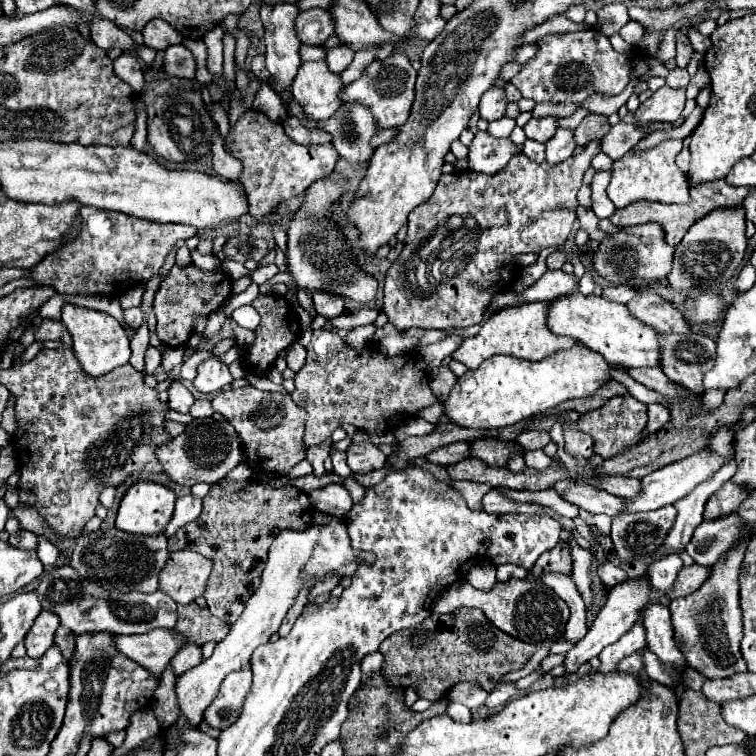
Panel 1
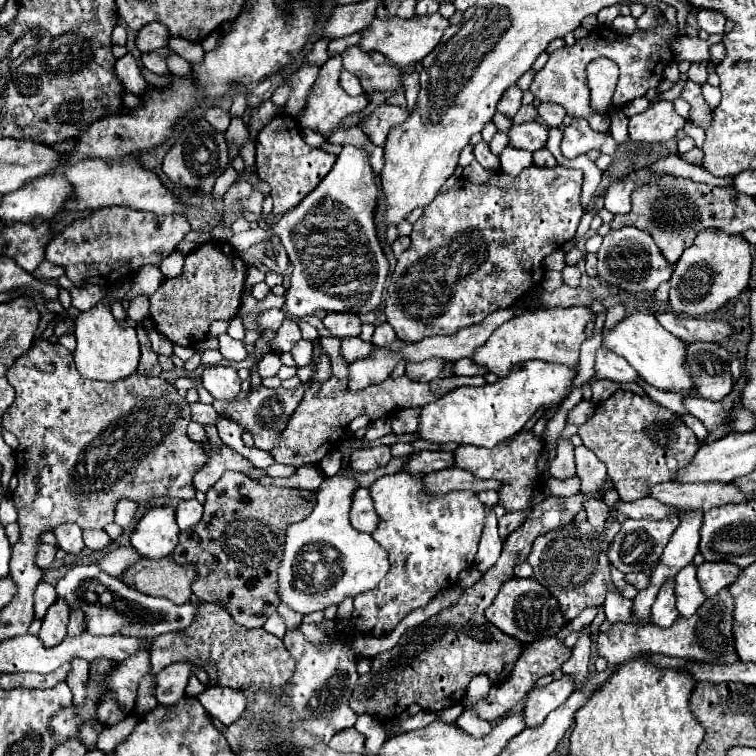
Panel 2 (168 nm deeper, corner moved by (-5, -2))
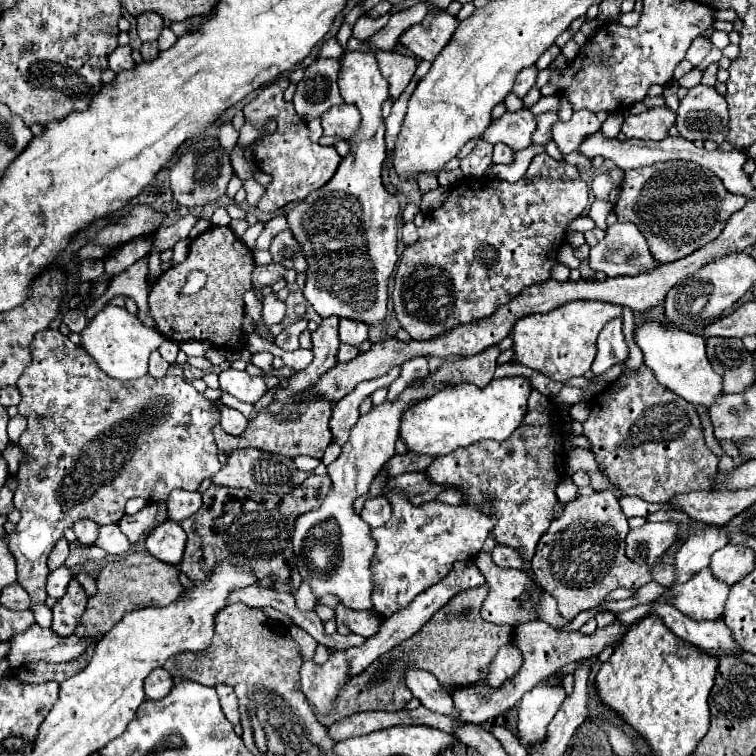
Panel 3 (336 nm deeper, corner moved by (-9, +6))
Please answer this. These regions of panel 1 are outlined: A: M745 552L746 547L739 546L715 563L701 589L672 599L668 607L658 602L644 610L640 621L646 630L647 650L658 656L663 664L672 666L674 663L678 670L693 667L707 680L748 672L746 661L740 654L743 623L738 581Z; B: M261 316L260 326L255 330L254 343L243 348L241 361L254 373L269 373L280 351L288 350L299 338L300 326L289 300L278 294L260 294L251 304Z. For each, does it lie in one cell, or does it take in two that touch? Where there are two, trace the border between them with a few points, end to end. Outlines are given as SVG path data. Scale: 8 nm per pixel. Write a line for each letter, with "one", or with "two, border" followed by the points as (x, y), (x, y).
A: two, border (668, 606), (673, 628), (673, 638), (687, 665)
B: one

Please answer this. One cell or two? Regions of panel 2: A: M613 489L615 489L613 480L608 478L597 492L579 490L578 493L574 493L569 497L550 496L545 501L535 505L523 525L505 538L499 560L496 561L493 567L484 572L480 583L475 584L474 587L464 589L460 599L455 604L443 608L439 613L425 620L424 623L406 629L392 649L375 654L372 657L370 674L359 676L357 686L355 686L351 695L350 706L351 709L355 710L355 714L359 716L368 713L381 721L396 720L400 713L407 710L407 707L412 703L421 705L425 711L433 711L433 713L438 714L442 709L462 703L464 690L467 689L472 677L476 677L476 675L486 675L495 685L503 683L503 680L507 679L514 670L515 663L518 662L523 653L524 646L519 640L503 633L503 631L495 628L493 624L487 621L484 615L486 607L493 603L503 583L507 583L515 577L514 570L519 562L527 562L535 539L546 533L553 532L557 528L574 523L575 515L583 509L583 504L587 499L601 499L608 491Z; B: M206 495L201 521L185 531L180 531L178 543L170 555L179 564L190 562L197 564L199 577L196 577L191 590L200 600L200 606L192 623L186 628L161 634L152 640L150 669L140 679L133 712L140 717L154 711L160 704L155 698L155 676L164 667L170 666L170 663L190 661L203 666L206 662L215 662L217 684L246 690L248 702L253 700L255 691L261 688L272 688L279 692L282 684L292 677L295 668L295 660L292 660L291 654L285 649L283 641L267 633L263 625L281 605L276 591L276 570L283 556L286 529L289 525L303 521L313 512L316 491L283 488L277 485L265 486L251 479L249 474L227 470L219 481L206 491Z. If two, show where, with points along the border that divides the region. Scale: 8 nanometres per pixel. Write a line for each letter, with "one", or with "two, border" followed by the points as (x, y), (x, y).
A: one
B: two, border (200, 603), (202, 601), (215, 602), (240, 625), (248, 628), (262, 627)

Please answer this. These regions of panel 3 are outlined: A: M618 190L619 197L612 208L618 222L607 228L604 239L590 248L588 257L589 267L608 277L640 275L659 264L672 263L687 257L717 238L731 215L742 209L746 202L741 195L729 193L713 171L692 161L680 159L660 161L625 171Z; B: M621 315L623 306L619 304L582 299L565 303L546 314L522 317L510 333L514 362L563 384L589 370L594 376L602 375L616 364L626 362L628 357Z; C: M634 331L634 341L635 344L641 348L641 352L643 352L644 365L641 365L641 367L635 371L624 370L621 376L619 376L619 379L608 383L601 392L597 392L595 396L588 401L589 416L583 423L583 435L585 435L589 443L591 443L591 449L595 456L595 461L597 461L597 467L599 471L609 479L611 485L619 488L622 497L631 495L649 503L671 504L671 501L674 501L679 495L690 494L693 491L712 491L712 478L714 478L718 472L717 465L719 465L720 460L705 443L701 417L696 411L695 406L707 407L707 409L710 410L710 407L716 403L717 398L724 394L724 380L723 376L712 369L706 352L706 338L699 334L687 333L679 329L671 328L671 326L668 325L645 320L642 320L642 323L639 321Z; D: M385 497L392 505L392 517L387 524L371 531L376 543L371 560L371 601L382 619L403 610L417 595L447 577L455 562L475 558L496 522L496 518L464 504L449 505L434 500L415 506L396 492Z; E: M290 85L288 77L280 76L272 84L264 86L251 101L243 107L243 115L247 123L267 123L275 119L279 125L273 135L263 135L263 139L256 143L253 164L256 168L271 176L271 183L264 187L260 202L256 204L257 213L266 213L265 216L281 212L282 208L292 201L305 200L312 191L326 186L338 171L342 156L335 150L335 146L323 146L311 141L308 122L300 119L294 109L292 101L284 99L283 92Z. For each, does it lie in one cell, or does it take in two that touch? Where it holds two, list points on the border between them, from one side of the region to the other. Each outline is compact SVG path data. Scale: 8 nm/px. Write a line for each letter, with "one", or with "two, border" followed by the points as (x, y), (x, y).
A: two, border (618, 222), (632, 222), (646, 240), (647, 250), (651, 256), (660, 263)
B: two, border (620, 318), (613, 318), (598, 333), (596, 353), (590, 369)
C: two, border (644, 365), (646, 364), (652, 370), (654, 377), (659, 382), (694, 406)
D: one
E: one

